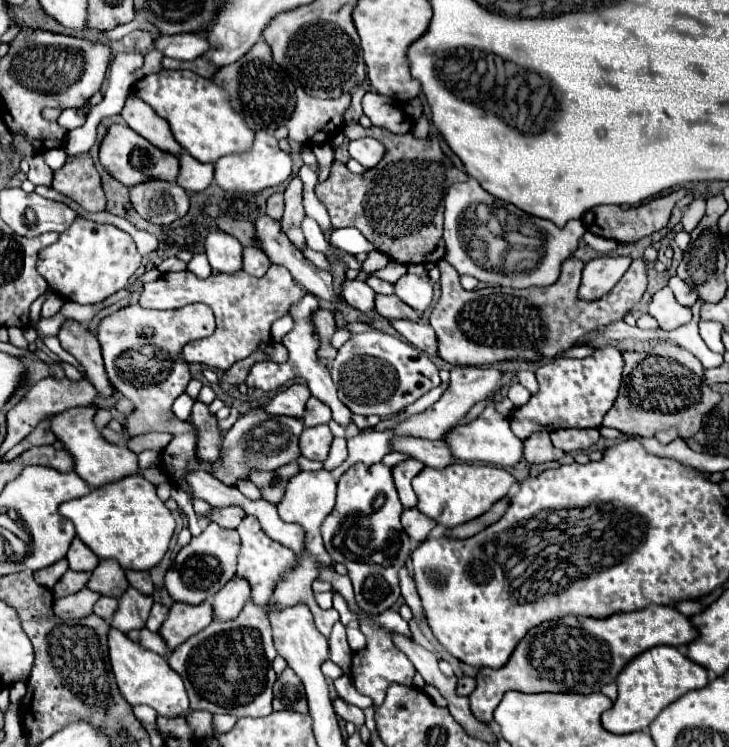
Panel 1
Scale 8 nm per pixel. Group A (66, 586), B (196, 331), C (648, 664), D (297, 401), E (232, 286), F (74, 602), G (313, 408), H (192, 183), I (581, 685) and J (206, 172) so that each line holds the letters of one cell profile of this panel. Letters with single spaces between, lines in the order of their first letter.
A
B
C
D
E
F
G
H J
I

